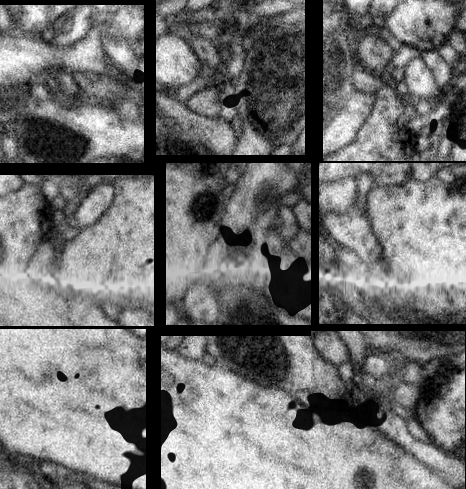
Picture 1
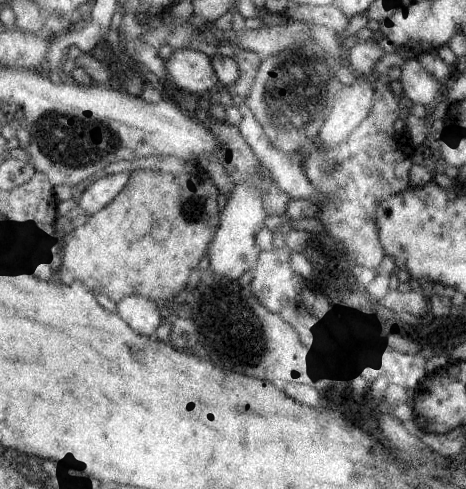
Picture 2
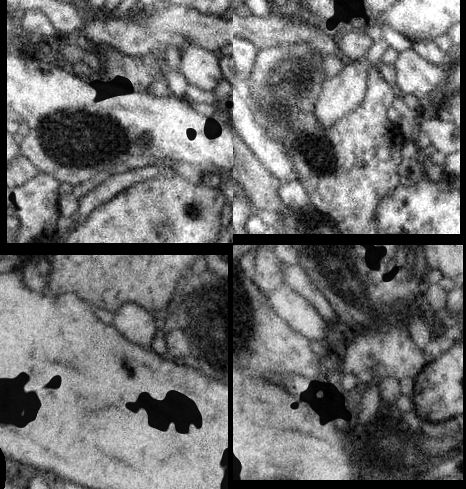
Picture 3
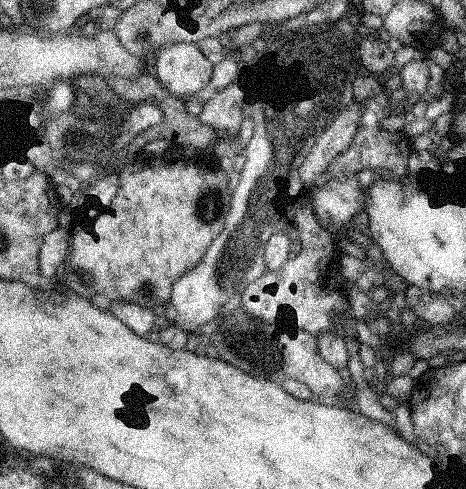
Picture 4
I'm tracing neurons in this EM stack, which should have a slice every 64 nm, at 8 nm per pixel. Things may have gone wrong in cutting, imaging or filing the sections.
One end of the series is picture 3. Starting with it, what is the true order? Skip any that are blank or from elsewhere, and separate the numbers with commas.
3, 2, 1, 4

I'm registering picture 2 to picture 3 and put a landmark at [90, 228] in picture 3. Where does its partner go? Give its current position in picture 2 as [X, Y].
[84, 230]

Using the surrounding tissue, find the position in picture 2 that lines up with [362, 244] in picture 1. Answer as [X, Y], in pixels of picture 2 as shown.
[362, 246]

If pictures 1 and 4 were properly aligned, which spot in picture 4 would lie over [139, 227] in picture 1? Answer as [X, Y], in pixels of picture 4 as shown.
[148, 215]

